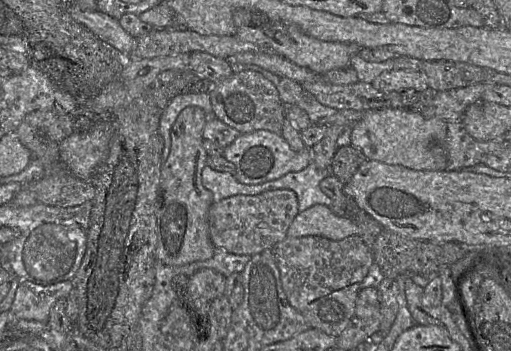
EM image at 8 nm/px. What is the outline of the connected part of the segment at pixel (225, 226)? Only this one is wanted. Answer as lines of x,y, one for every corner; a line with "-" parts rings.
274,189
256,195
233,195
214,202
210,207
210,239
216,248
226,252
253,256
284,240
298,213
297,195
290,189

